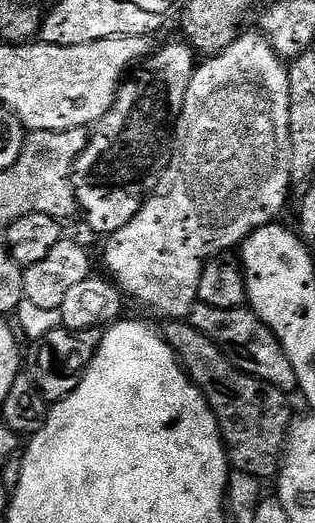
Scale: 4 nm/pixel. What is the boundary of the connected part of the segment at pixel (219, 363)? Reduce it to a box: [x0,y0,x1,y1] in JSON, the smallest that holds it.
[163,319,290,479]

